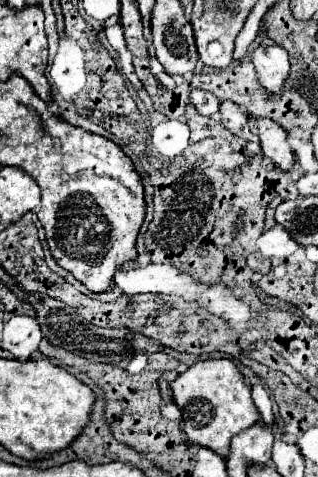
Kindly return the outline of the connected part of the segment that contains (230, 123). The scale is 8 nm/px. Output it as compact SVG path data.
M222 102L220 106L220 114L222 114L222 124L236 136L244 138L244 140L250 140L252 138L252 132L248 128L248 116L246 112L234 104L234 102Z

